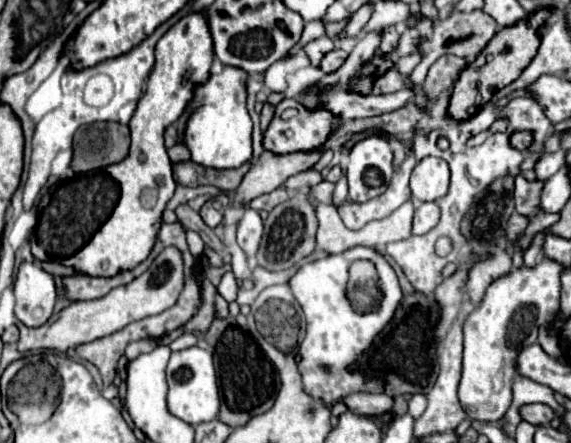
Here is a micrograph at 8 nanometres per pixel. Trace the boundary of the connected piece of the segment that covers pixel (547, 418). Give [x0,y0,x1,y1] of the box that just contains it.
[520,404,554,426]

